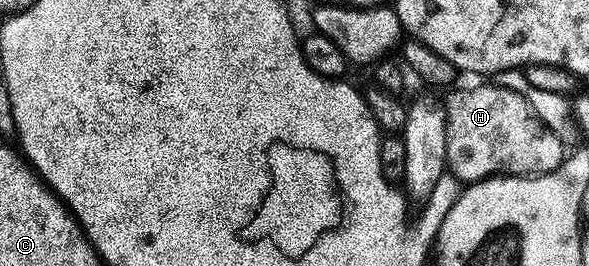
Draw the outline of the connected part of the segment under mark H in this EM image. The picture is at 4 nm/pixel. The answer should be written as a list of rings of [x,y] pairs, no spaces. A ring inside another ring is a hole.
[[[495,85],[474,87],[471,91],[464,92],[459,99],[452,100],[446,107],[446,165],[449,172],[459,181],[465,180],[465,167],[467,167],[470,170],[466,175],[467,184],[504,175],[523,177],[549,175],[561,166],[564,158],[562,143],[558,139],[560,139],[559,132],[546,127],[531,111],[529,104],[507,88]]]

